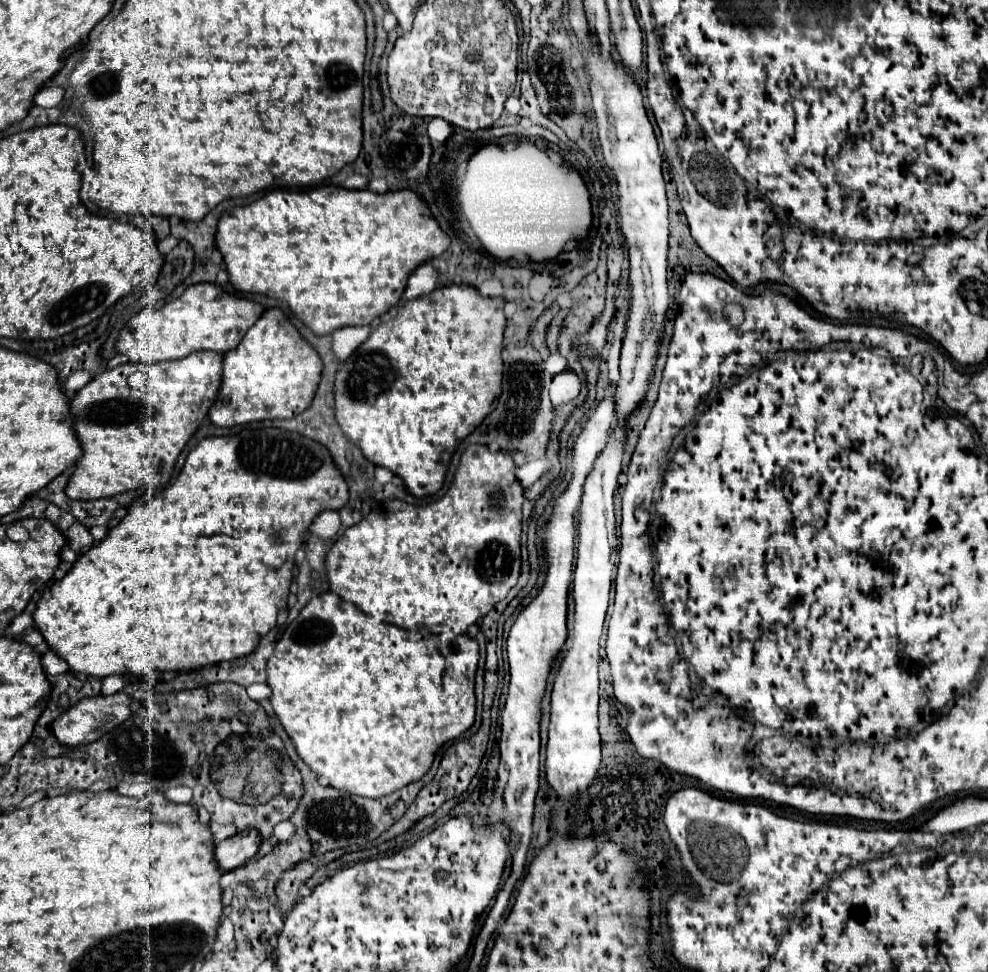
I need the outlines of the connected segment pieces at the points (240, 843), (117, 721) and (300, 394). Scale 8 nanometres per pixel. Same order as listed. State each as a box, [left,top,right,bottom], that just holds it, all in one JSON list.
[[215,829,261,873],[53,693,131,747],[207,309,323,427]]

